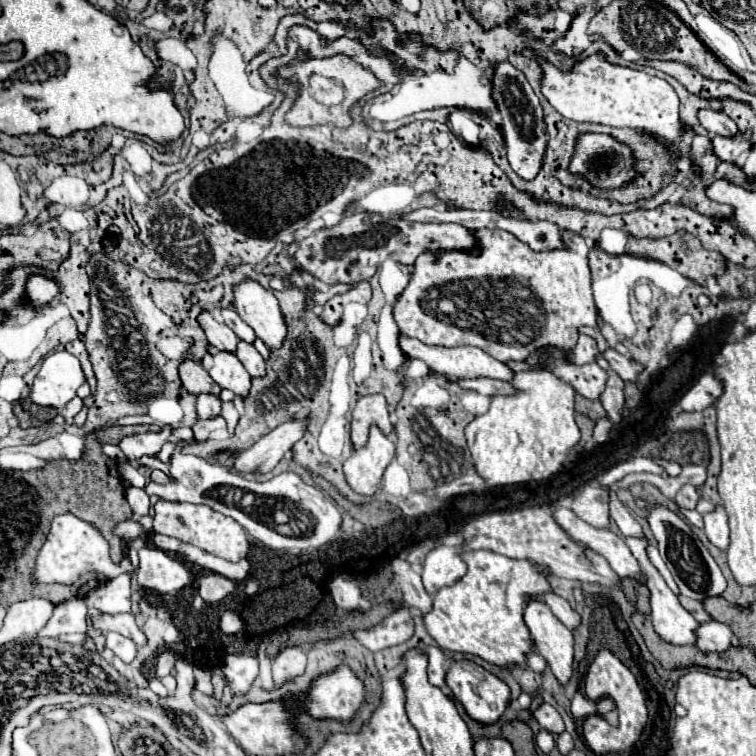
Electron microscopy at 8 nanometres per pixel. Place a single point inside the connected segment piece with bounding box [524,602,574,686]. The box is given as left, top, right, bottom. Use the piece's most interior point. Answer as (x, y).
(554, 642)

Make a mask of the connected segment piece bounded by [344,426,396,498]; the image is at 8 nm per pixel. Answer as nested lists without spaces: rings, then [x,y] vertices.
[[[372,426],[368,444],[356,450],[344,462],[344,476],[348,486],[366,498],[372,498],[378,492],[382,474],[394,456],[394,444],[376,426]]]

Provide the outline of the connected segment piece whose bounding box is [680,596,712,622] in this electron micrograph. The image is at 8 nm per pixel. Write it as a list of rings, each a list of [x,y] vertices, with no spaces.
[[[680,596],[680,604],[698,620],[698,622],[710,622],[710,614],[704,610],[704,606],[700,602],[694,602],[692,598],[686,598],[686,596]]]

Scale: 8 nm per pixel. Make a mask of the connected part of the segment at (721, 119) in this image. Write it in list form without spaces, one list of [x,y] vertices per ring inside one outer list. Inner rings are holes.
[[[700,110],[698,112],[698,120],[700,120],[702,128],[706,128],[706,132],[712,132],[712,134],[718,134],[718,136],[726,136],[726,138],[738,134],[738,126],[724,112]]]

